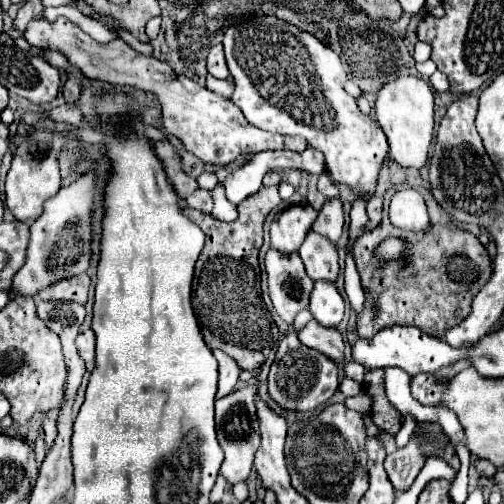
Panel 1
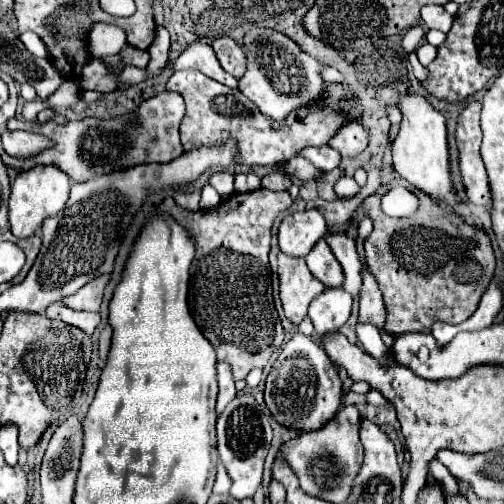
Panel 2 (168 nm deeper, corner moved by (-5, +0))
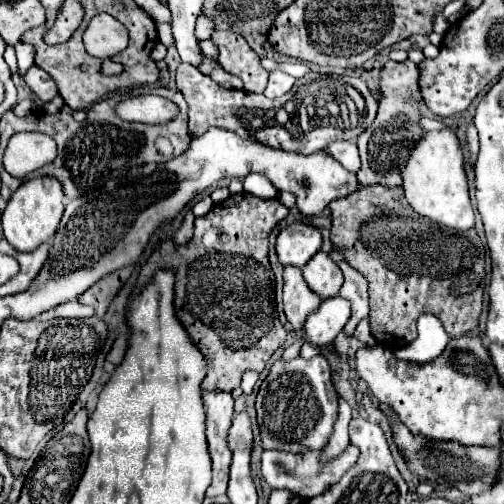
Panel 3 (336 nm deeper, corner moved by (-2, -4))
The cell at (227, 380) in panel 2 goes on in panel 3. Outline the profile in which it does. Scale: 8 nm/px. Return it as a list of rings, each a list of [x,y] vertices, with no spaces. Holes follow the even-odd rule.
[[[202,392],[206,408],[206,440],[212,458],[212,484],[206,496],[226,494],[232,452],[228,450],[228,426],[232,426],[234,400],[230,392]]]

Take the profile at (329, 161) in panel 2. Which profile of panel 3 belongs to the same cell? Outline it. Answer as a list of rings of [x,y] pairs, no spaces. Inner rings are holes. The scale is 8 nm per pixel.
[[[332,142],[326,152],[336,158],[346,170],[350,172],[358,172],[360,168],[360,156],[358,156],[358,148],[356,142]]]

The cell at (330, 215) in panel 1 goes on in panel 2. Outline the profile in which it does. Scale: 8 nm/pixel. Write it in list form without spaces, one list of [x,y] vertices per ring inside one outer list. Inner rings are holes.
[[[331,232],[325,236],[327,244],[331,246],[335,258],[339,260],[339,264],[343,266],[345,272],[345,284],[343,288],[351,294],[357,296],[359,288],[361,288],[361,262],[359,256],[355,252],[355,240],[347,236],[347,232]]]

